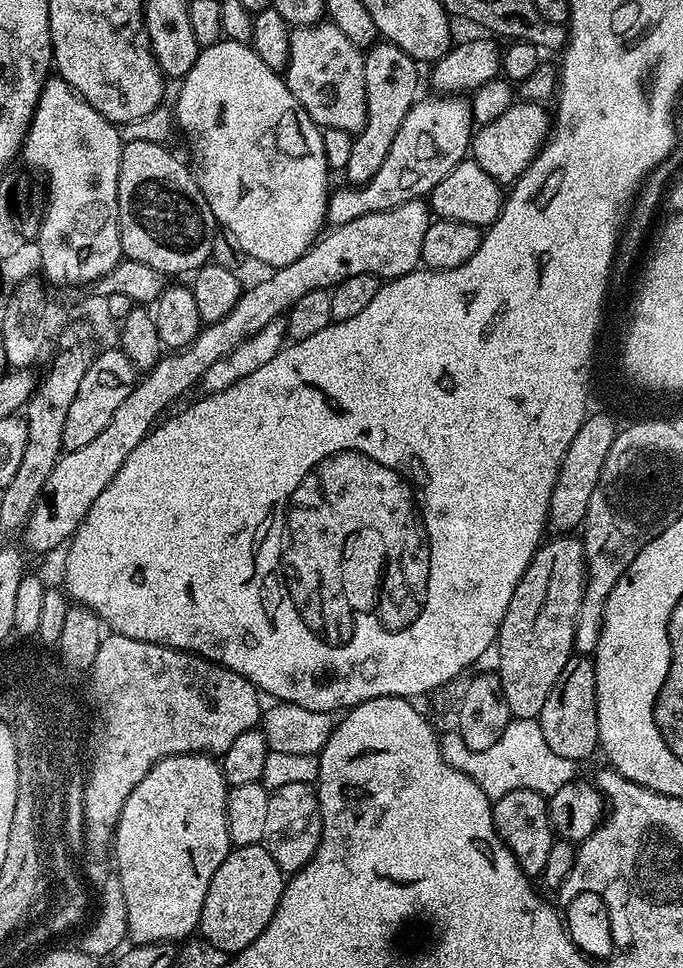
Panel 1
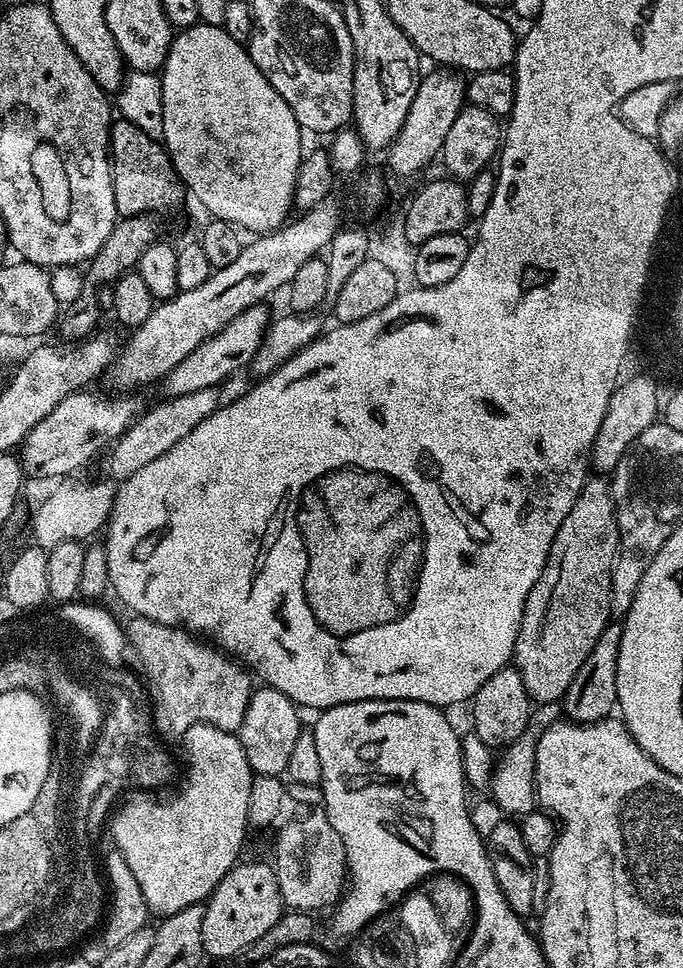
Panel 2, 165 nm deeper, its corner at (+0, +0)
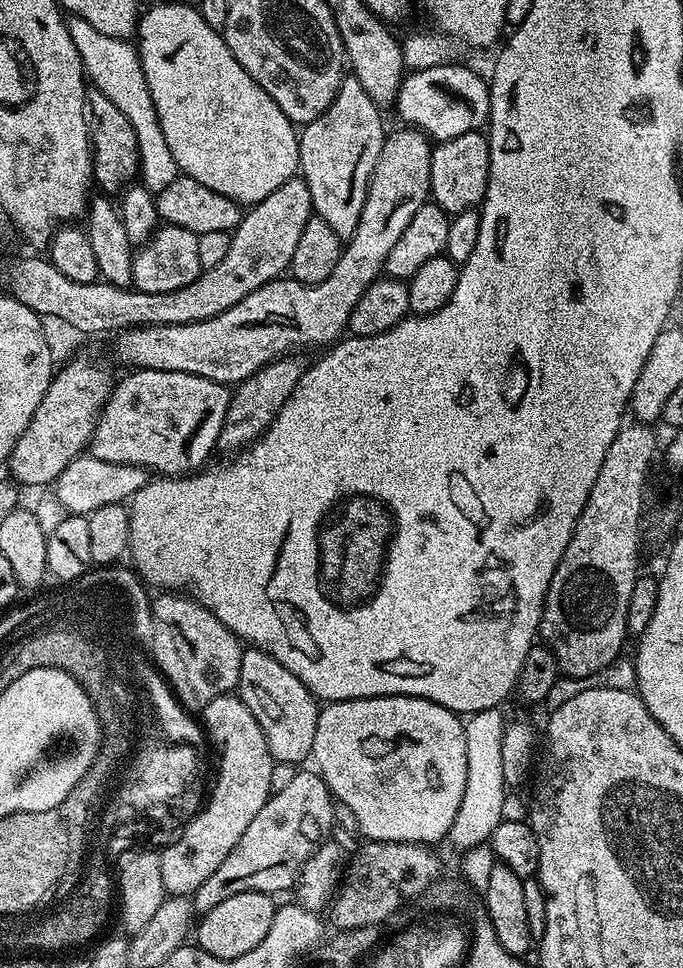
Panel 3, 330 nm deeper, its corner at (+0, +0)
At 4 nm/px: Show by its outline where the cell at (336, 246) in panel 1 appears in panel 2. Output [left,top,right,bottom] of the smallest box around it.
[163,304,270,398]

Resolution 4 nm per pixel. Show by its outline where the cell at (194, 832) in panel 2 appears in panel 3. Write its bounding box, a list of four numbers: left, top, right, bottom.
[159,694,274,897]

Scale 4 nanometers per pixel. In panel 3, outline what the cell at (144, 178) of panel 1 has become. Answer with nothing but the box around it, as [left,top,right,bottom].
[84,87,140,194]

